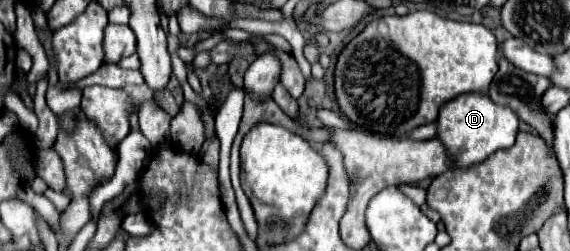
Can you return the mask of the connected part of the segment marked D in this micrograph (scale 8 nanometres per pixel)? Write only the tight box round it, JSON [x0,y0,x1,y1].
[436,93,518,169]

